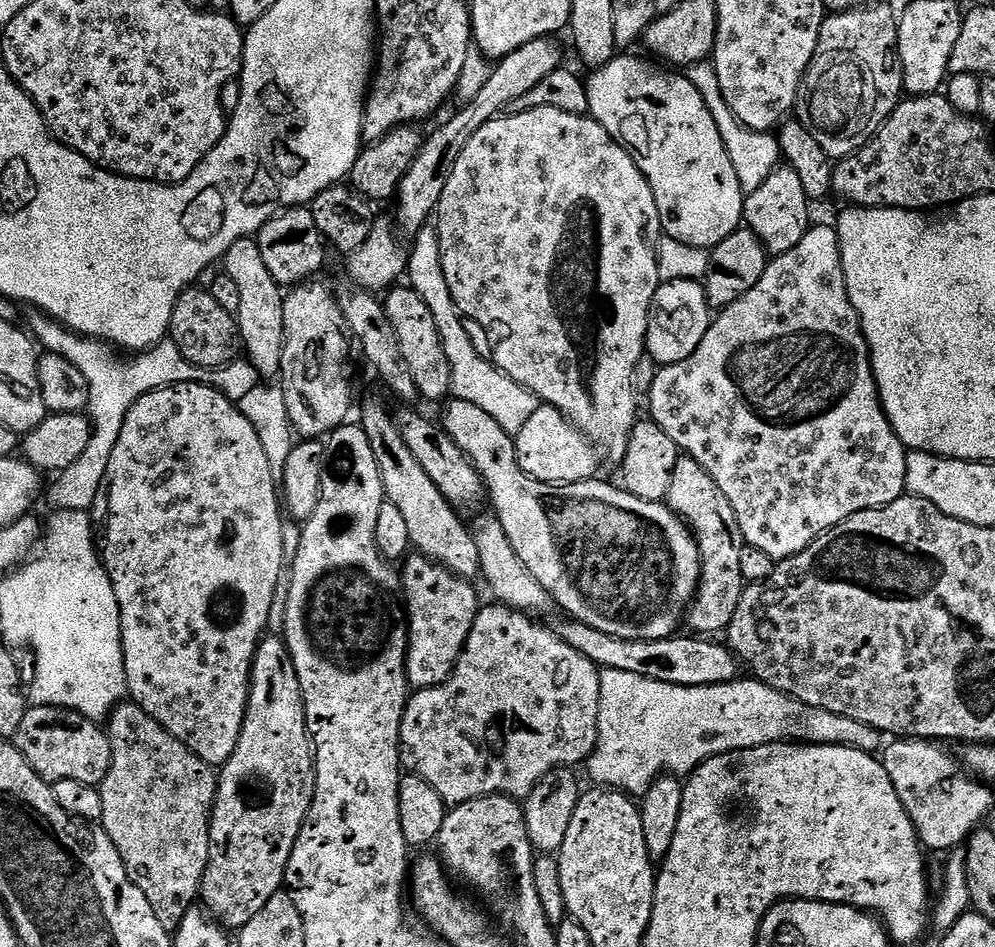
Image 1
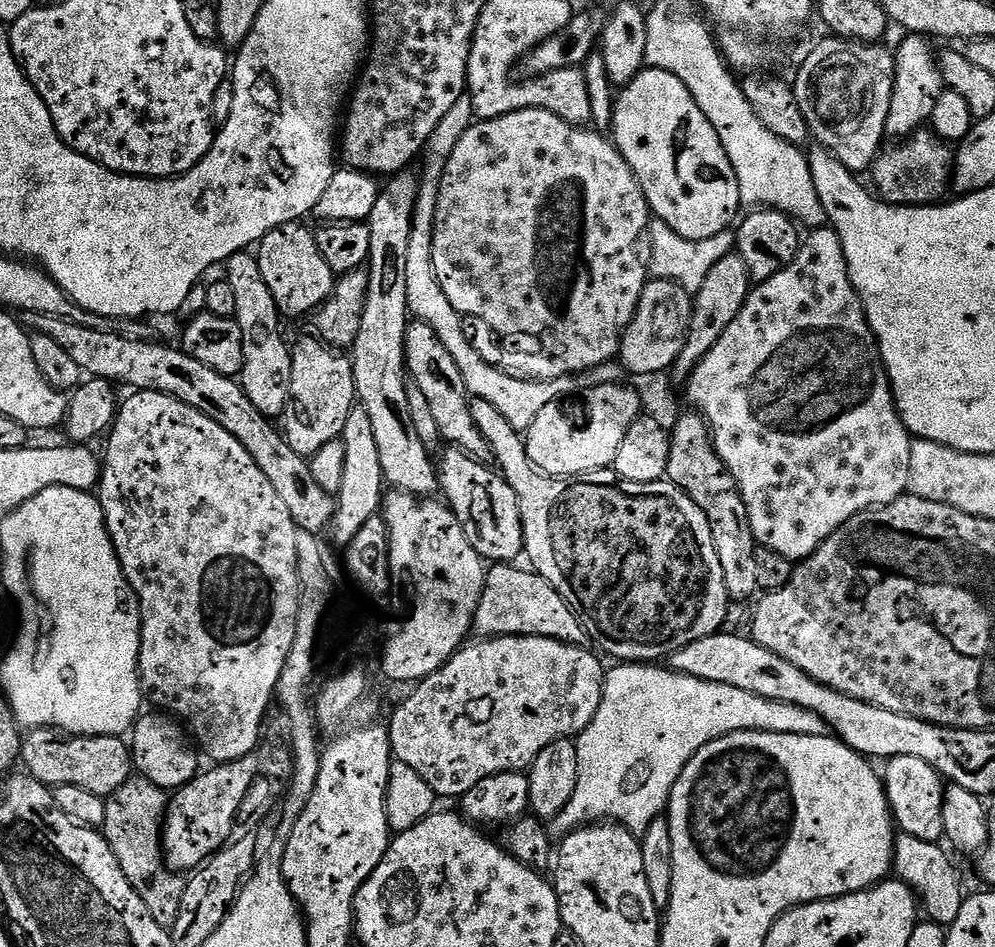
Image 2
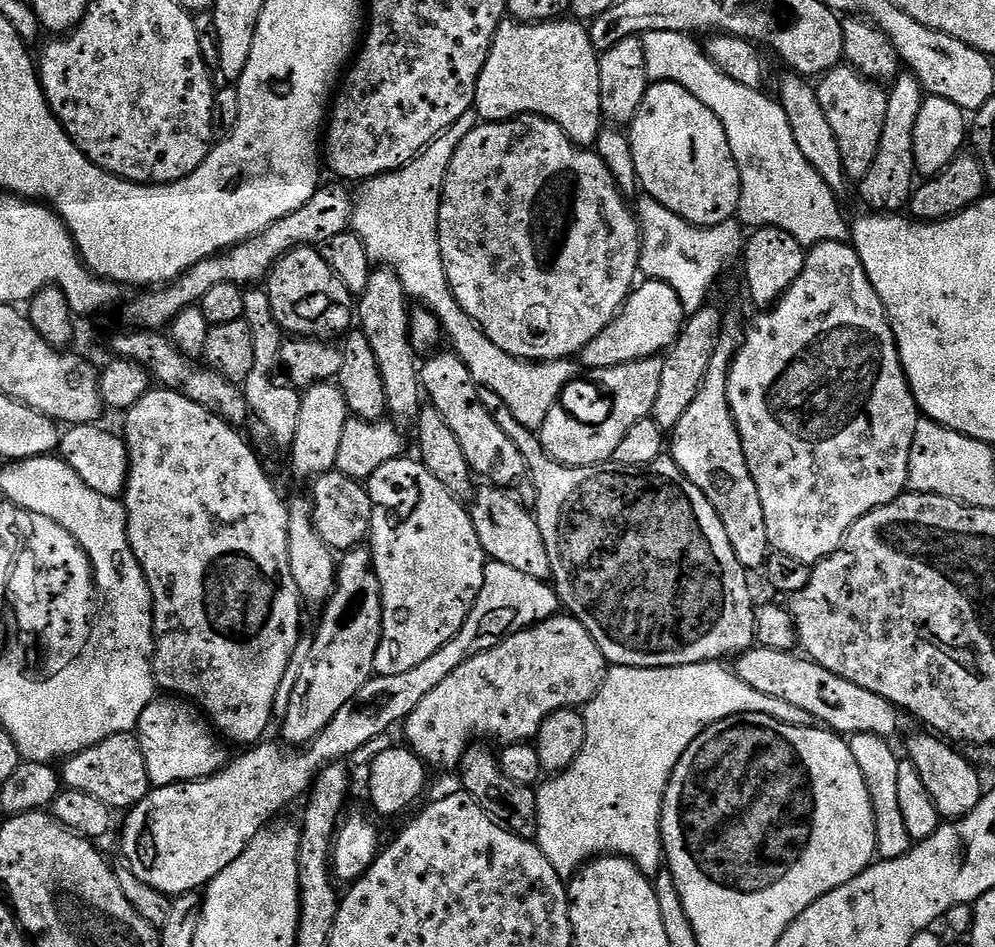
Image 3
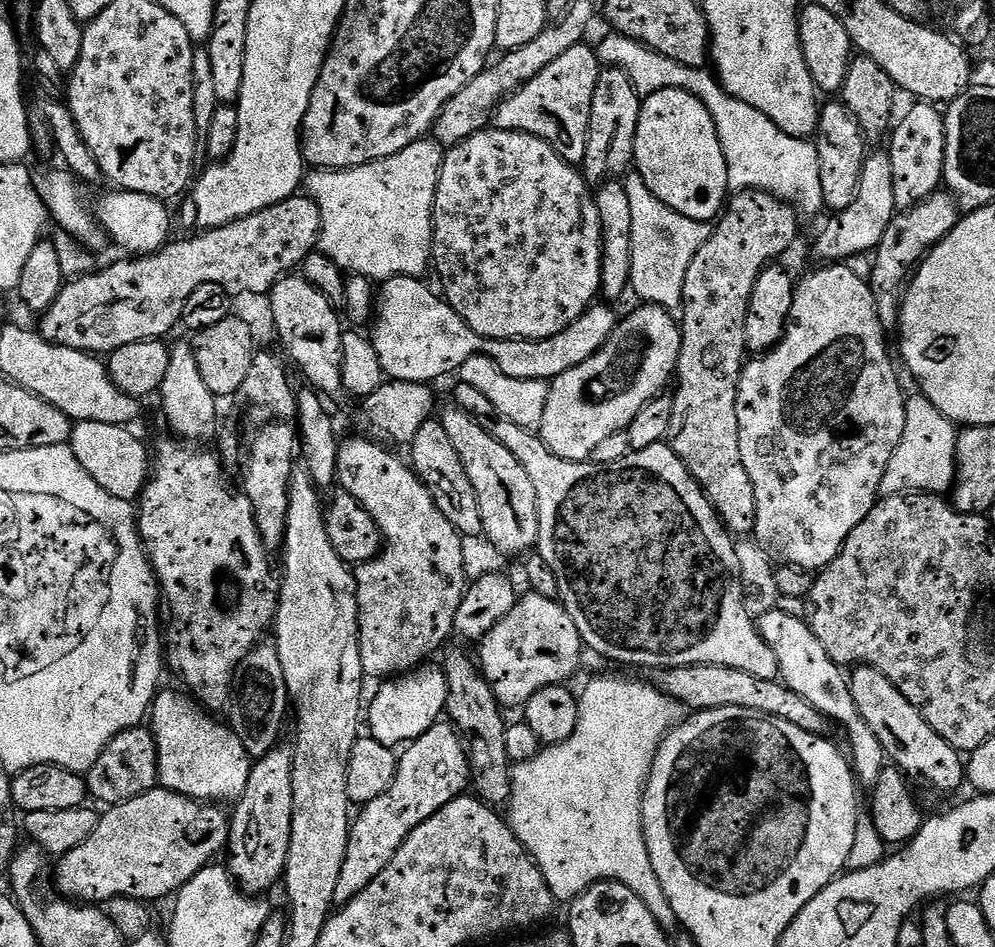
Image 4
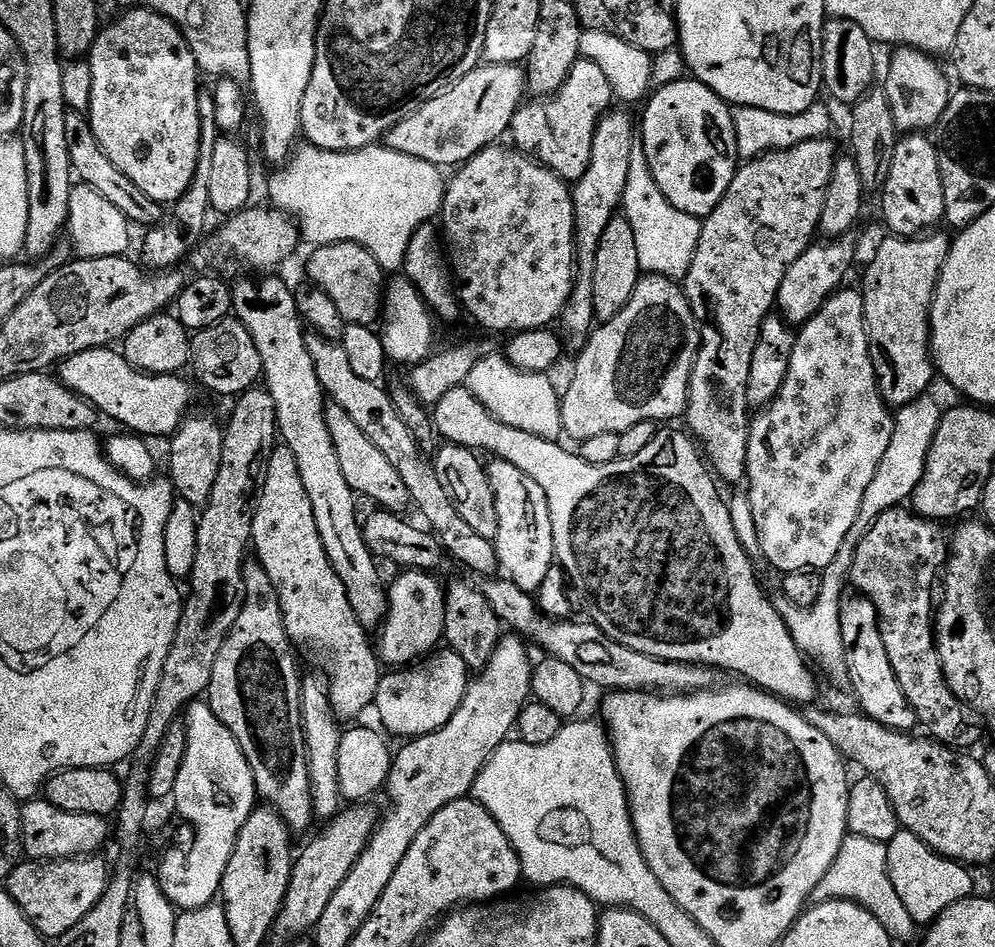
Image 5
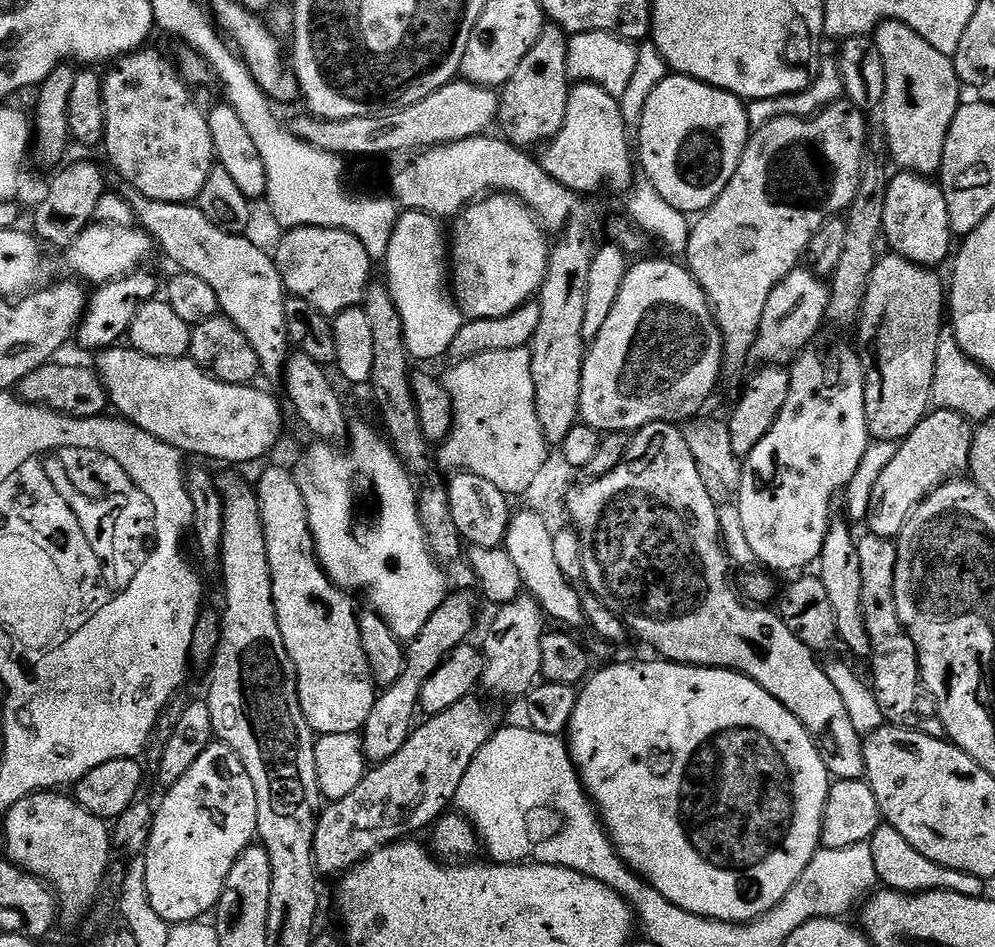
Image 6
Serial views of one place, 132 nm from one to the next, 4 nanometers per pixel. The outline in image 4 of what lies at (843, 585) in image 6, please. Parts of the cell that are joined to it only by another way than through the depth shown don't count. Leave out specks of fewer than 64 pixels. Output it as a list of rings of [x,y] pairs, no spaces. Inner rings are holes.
[[[856,666],[850,672],[854,702],[870,730],[884,748],[887,759],[909,777],[921,776],[932,788],[940,792],[952,792],[965,787],[966,764],[961,753],[929,726],[919,710],[877,668]]]

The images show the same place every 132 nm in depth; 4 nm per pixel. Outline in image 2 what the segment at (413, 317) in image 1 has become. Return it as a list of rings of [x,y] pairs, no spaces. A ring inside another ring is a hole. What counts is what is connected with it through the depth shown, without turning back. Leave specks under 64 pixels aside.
[[[414,320],[409,323],[404,343],[404,358],[407,373],[429,403],[441,439],[462,449],[477,462],[491,463],[494,457],[486,438],[482,437],[481,431],[474,424],[468,388],[461,370],[458,369],[454,358],[450,357],[446,346],[442,345],[438,334],[434,334],[433,328],[424,321]]]

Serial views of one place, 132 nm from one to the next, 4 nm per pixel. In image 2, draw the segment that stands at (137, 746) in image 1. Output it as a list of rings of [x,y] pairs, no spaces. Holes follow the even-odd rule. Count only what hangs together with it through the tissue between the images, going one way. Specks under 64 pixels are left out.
[[[139,774],[133,775],[112,796],[104,801],[106,818],[102,835],[104,841],[114,850],[114,858],[118,858],[118,866],[122,866],[122,874],[134,886],[138,898],[146,902],[146,910],[150,910],[150,918],[158,922],[158,926],[171,930],[174,922],[178,922],[178,910],[182,910],[182,894],[185,877],[173,872],[164,861],[162,847],[162,825],[168,811],[169,793]]]

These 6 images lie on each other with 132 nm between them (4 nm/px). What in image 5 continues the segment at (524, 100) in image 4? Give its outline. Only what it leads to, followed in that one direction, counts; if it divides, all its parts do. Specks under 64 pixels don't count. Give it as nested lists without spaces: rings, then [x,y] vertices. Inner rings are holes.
[[[581,58],[553,96],[536,98],[531,102],[521,106],[512,119],[510,136],[516,139],[515,147],[531,154],[565,182],[580,180],[590,162],[594,130],[614,104],[612,84],[606,74],[602,74],[601,68],[594,66],[594,62]]]

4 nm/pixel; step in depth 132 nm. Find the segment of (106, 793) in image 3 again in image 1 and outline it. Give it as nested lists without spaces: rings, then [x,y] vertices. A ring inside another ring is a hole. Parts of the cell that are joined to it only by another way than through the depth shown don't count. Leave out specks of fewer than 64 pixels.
[[[49,704],[41,708],[29,707],[26,718],[22,718],[22,726],[18,726],[14,743],[28,765],[49,782],[74,778],[74,782],[99,786],[110,770],[112,755],[107,731],[97,721],[87,720],[69,708],[55,708]]]

